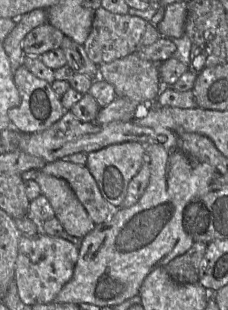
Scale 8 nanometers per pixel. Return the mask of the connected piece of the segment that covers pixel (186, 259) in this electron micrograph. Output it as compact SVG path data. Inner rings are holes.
M194 242L184 254L172 259L165 267L170 277L181 284L199 282L199 266L208 243Z

